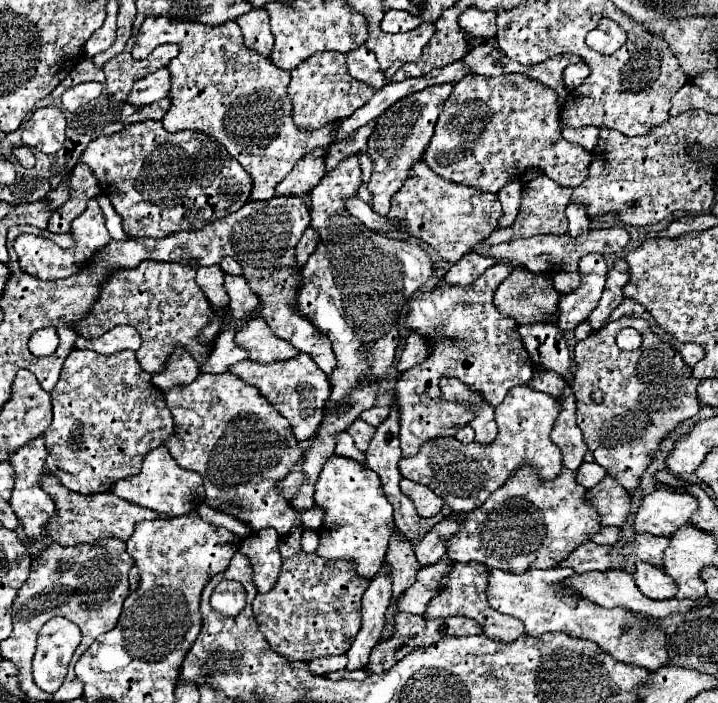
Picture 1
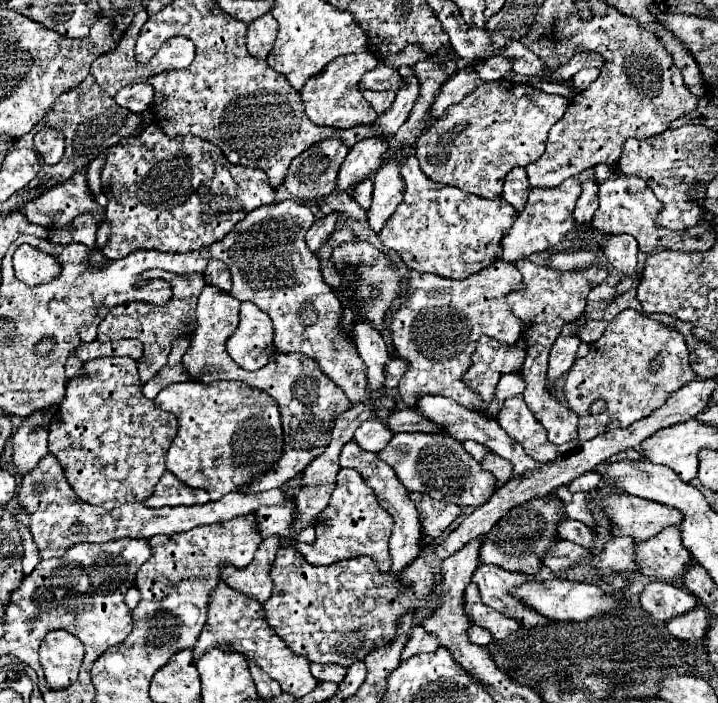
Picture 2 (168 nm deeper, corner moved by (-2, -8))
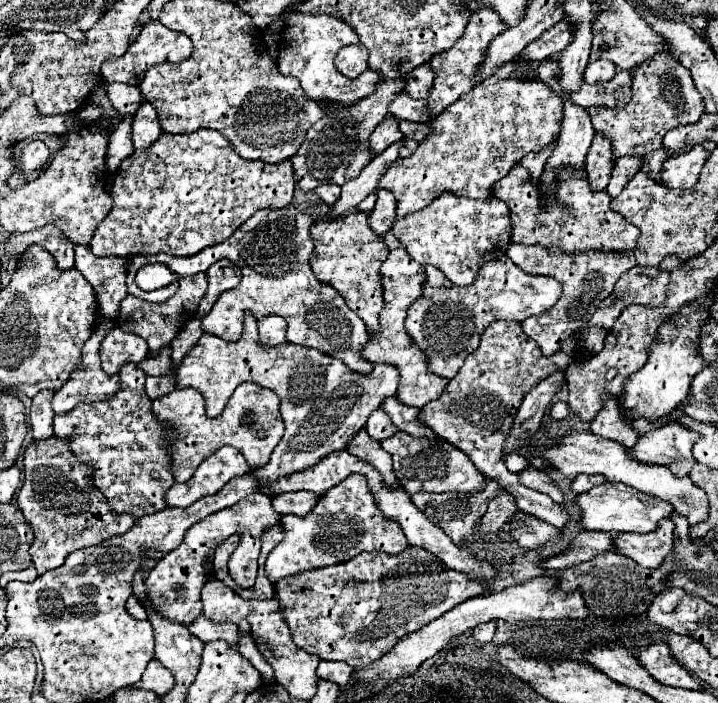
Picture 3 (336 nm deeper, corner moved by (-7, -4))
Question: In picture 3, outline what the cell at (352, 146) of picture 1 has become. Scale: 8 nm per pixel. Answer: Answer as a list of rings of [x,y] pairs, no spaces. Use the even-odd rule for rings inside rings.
[[[423,64],[419,68],[415,68],[409,78],[407,78],[407,96],[411,98],[427,98],[427,92],[431,90],[433,84],[433,72],[429,64]]]

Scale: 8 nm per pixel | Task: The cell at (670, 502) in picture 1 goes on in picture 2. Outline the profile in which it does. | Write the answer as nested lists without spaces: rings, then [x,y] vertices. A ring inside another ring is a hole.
[[[610,494],[602,500],[602,506],[612,520],[614,536],[630,536],[638,542],[654,538],[664,528],[682,524],[678,510],[630,494]]]

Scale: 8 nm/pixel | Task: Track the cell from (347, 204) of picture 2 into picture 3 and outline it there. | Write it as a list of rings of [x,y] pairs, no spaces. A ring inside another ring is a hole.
[[[323,184],[323,186],[315,188],[315,192],[317,192],[317,196],[319,196],[323,202],[327,202],[327,204],[331,206],[331,204],[337,202],[341,188],[339,188],[339,186],[333,186],[333,184]]]

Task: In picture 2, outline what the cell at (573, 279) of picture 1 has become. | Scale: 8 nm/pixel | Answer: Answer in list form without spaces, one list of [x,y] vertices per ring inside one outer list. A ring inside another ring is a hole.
[[[520,260],[516,268],[522,272],[522,284],[524,288],[510,292],[506,296],[506,302],[510,304],[510,310],[514,310],[514,316],[522,320],[522,338],[528,342],[528,354],[522,366],[522,376],[526,380],[526,390],[524,390],[524,402],[528,408],[534,412],[534,416],[542,422],[542,426],[548,432],[548,440],[556,446],[566,444],[570,440],[578,438],[578,414],[574,414],[568,406],[558,402],[554,398],[554,388],[548,388],[548,354],[558,338],[562,326],[566,322],[576,320],[584,308],[586,308],[586,296],[588,292],[598,286],[600,282],[606,280],[608,272],[604,268],[586,268],[582,272],[558,272],[550,270],[542,264],[530,262],[530,260]]]

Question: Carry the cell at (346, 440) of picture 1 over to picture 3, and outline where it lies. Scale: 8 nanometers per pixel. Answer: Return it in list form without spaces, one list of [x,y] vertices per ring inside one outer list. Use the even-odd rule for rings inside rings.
[[[365,428],[351,440],[351,444],[347,446],[347,452],[361,458],[361,460],[365,460],[365,462],[369,462],[369,464],[373,464],[381,472],[381,476],[385,478],[387,484],[399,486],[399,482],[393,474],[391,456],[381,448],[381,444],[377,440],[371,440],[371,436],[367,434]]]

